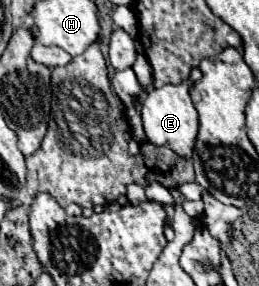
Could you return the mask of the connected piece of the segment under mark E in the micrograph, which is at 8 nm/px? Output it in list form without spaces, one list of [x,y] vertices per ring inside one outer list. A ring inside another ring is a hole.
[[[195,66],[195,68],[191,68],[191,74],[187,80],[183,80],[179,84],[167,84],[161,90],[153,90],[151,94],[147,94],[143,108],[141,108],[147,140],[153,142],[155,146],[169,146],[171,150],[175,150],[179,156],[183,156],[187,160],[191,158],[191,152],[193,152],[193,146],[197,140],[197,130],[199,130],[197,110],[195,110],[195,106],[191,102],[191,94],[189,94],[197,80],[201,80],[201,70]]]

